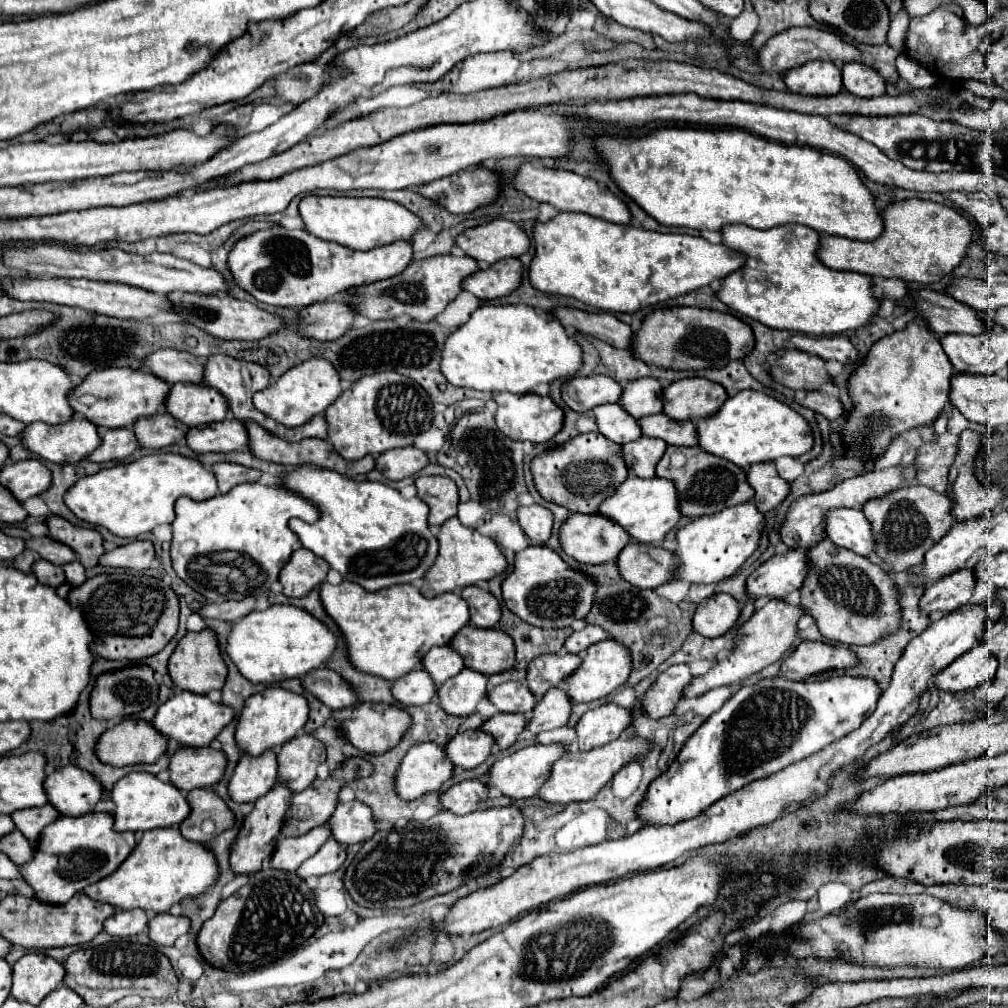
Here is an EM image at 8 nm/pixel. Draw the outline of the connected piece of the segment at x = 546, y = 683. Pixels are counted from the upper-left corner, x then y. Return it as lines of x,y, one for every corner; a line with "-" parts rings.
556,653
556,655
542,655
532,659
526,669
528,689
540,699
550,687
558,687
566,675
578,669
582,659
570,653

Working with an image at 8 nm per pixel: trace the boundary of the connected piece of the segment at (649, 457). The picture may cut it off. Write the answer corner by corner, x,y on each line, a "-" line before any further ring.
638,437
636,441
622,445
624,463
630,467
630,473
642,479
650,479
656,475
654,469
664,451
666,443
662,443
662,439
652,439
652,437

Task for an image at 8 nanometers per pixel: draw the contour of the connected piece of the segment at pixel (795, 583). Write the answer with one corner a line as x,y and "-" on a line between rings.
786,551
784,555
774,555
756,567
746,579
748,599
758,601
766,597
784,601
792,591
802,587
806,571
806,551

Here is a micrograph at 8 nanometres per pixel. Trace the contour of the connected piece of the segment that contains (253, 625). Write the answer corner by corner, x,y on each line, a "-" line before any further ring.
270,605
264,611
252,611
232,625
226,639
226,653
252,683
280,683
282,679
302,677
306,671
322,667
336,649
336,637
328,627
304,609
292,605

